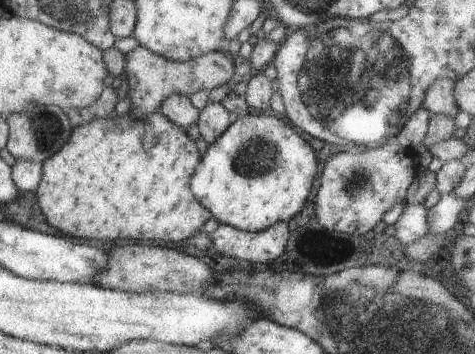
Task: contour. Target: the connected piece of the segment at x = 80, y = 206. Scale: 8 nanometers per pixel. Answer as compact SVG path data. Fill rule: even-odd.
M153 112L146 115L146 118L131 117L127 113L125 117L97 118L92 122L78 125L72 128L71 135L67 143L57 153L48 157L42 162L42 174L36 190L37 203L41 211L45 213L49 225L59 229L63 235L69 237L81 237L81 239L99 239L99 241L113 241L113 239L137 239L137 241L165 241L165 243L179 243L185 241L201 231L202 225L212 216L208 209L205 209L195 194L191 191L189 182L195 171L195 166L199 163L201 155L195 140L192 140L188 133L172 122L165 114Z

